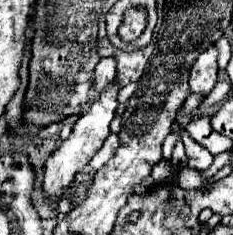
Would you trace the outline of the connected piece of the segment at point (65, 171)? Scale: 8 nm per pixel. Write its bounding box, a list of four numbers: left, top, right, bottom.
[42,83,118,209]

